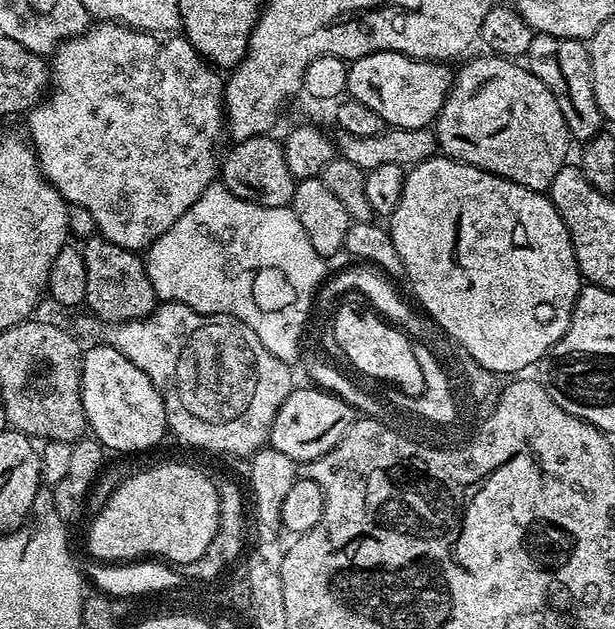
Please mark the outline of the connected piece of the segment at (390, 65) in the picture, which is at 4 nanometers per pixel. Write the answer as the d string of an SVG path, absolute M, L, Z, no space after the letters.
M372 53L349 65L348 96L379 111L386 126L424 129L436 118L453 86L454 70L440 61L418 61L402 53Z

